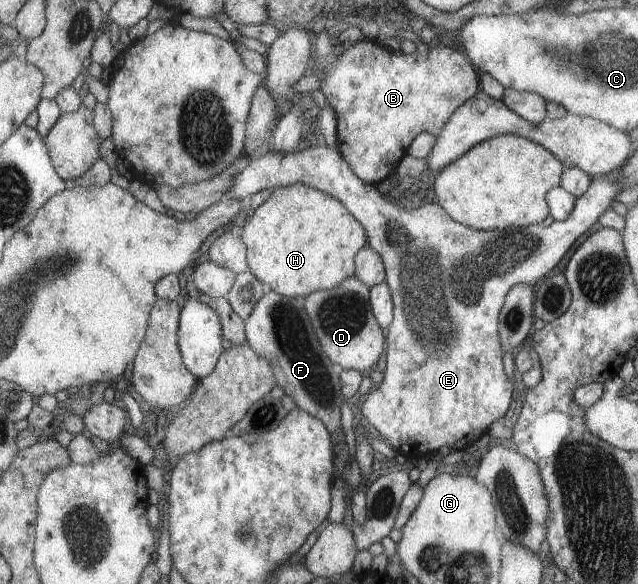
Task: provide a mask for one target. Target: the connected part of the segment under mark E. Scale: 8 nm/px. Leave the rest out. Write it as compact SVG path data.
M320 143L302 151L276 153L269 150L258 159L246 158L239 172L232 177L230 187L224 196L242 199L262 189L288 187L301 183L326 192L341 200L349 212L366 230L368 247L382 259L384 282L390 290L393 303L393 317L386 329L386 360L382 381L370 389L366 399L356 412L359 420L374 427L392 451L407 458L426 459L446 445L453 451L464 450L482 435L488 425L506 413L512 401L512 383L504 375L500 347L498 347L498 309L504 305L505 295L518 283L536 285L568 251L568 247L588 227L592 227L601 213L606 210L618 189L618 173L622 167L591 179L588 189L575 198L570 215L564 221L553 220L544 227L539 224L514 227L506 230L475 230L450 219L449 212L437 203L424 203L421 207L410 208L394 205L384 199L374 184L362 183L350 171L348 163L341 159L337 149L330 149Z

